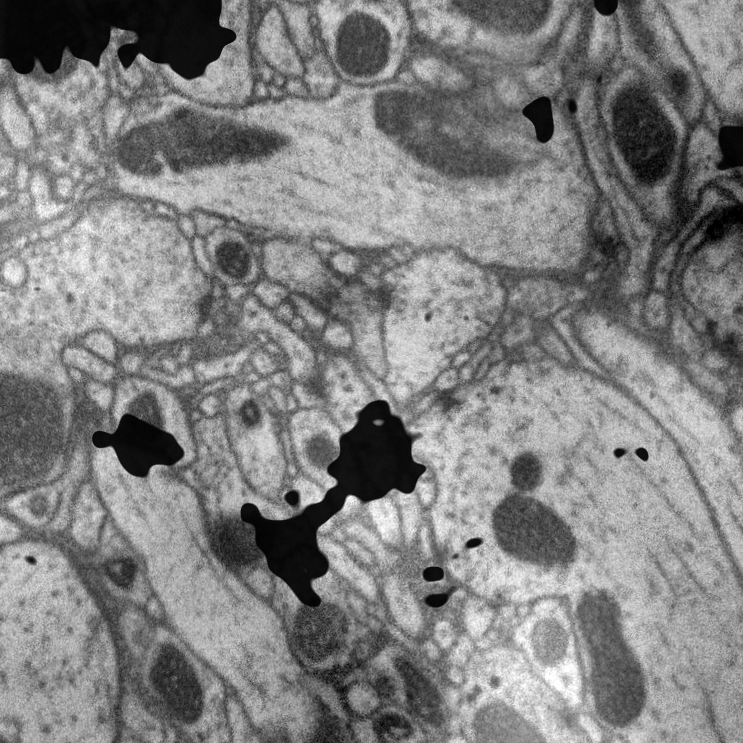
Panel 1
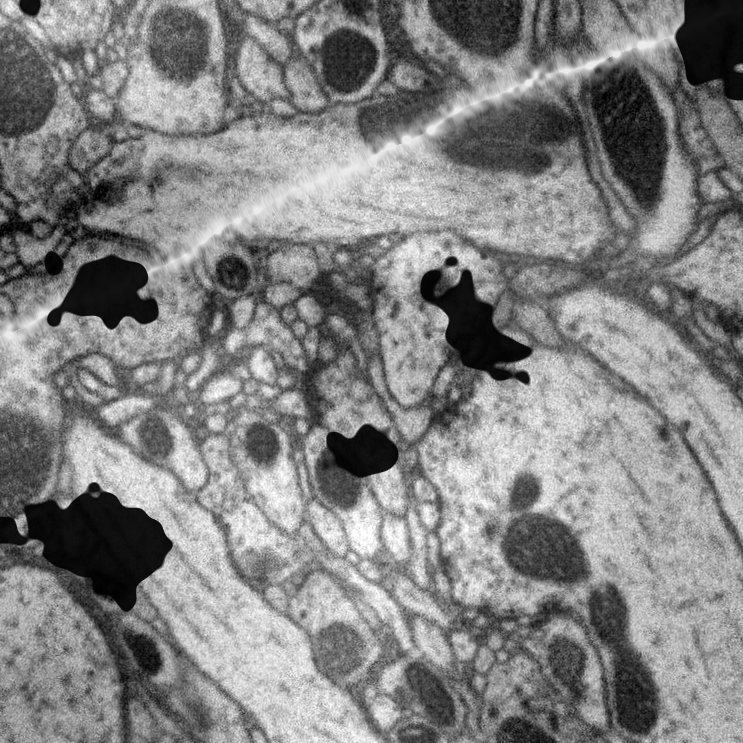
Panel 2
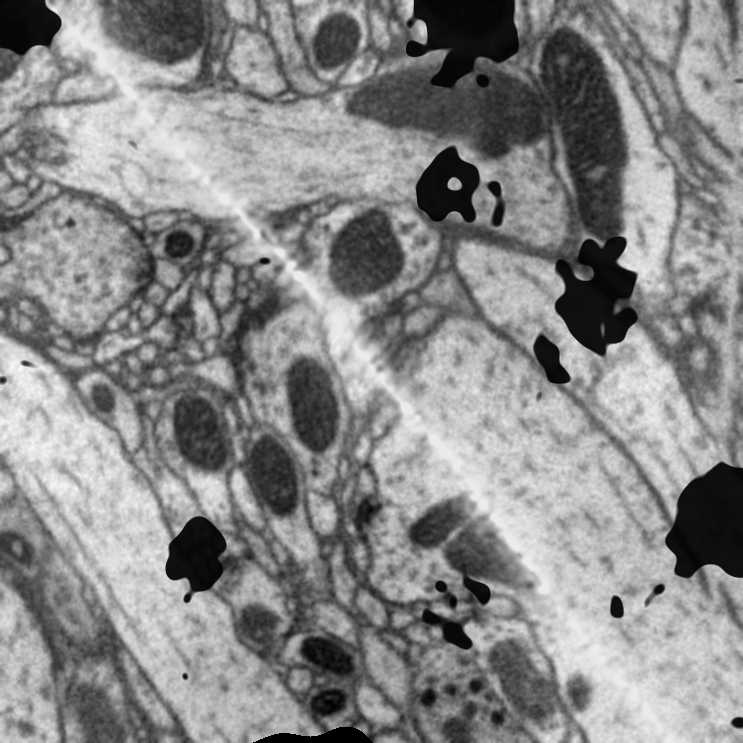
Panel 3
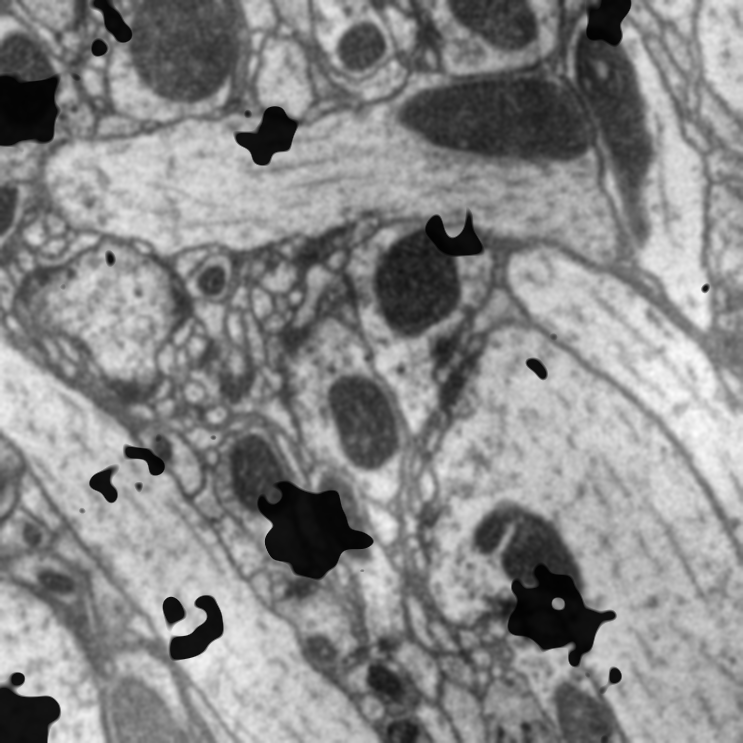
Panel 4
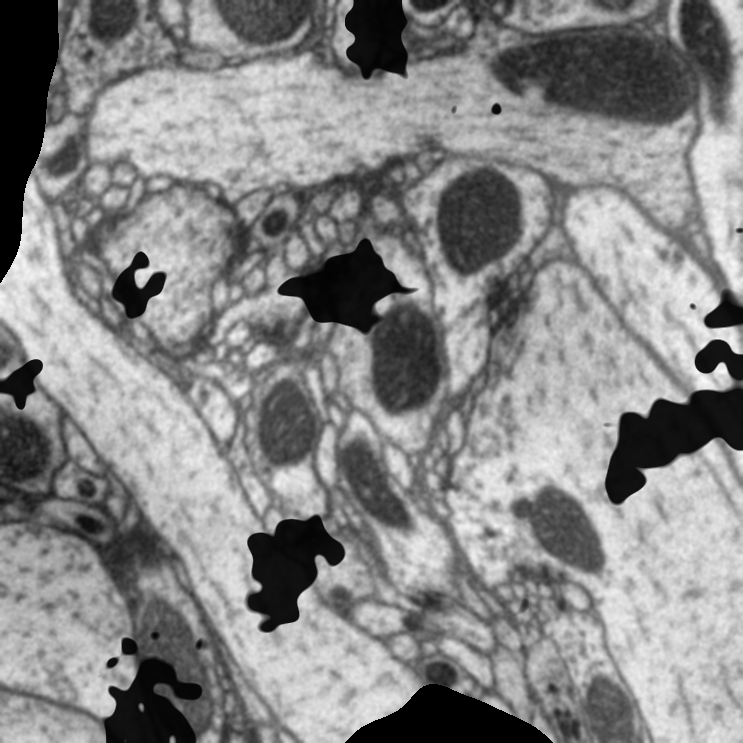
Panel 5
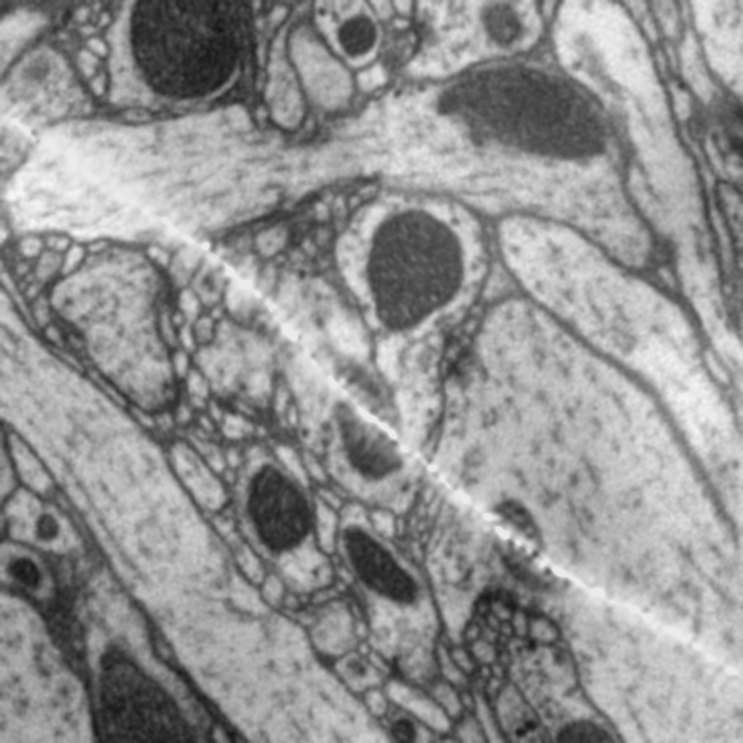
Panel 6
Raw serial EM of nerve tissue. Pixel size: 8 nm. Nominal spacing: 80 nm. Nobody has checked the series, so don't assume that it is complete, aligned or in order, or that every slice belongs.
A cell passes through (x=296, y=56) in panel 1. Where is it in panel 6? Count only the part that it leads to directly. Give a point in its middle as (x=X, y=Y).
(x=282, y=93)

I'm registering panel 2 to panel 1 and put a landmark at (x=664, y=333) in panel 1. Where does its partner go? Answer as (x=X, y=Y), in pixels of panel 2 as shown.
(x=667, y=323)

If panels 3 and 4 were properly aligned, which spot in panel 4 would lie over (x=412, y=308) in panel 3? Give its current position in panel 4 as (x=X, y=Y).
(x=473, y=335)

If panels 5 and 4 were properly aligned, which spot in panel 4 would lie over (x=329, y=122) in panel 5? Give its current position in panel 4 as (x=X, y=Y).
(x=259, y=183)

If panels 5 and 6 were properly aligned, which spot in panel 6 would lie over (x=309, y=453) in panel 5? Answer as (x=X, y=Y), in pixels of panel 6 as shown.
(x=306, y=530)

